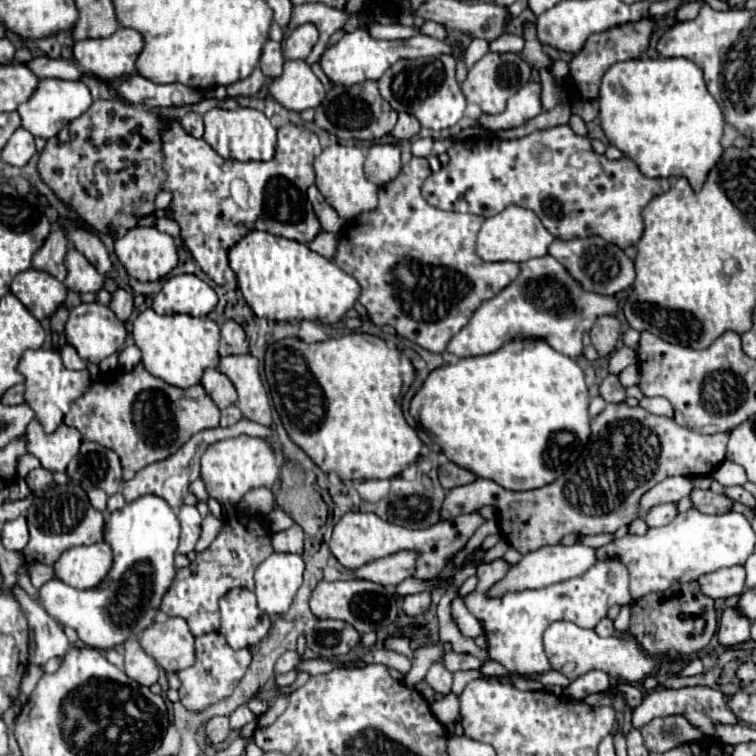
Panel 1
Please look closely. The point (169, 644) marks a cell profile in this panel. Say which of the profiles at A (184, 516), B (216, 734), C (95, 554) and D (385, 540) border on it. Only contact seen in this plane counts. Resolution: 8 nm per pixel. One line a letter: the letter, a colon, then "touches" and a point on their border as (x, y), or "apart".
A: apart
B: apart
C: apart
D: apart

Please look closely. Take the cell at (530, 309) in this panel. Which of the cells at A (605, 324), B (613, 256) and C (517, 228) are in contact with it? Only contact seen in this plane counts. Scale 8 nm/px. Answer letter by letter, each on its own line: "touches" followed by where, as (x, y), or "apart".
A: touches (598, 317)
B: touches (579, 283)
C: touches (533, 257)

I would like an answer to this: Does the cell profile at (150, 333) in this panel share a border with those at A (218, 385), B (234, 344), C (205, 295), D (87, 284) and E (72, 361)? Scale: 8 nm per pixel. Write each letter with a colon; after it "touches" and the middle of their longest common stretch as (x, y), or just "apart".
A: touches (205, 369)
B: touches (219, 342)
C: touches (176, 313)
D: apart
E: apart

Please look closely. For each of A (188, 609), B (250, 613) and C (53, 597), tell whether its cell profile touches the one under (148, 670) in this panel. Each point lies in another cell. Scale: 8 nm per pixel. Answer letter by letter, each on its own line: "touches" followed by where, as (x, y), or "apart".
A: apart
B: apart
C: touches (129, 637)

